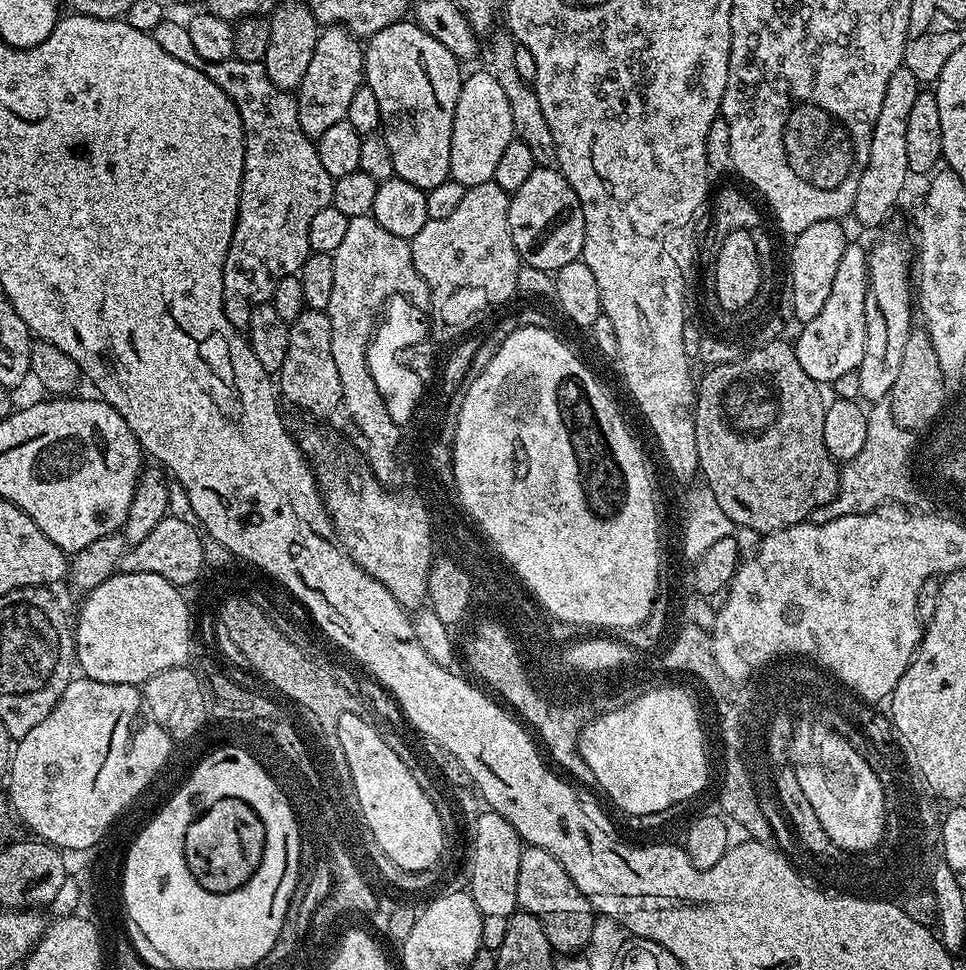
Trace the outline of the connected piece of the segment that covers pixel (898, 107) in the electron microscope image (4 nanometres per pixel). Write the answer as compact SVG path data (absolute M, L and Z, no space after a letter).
M900 67L890 74L886 94L882 97L882 111L878 122L874 122L874 134L870 142L870 158L866 170L862 170L862 182L858 182L858 194L854 198L851 215L864 228L876 228L888 220L892 207L904 192L904 183L910 180L906 162L906 125L910 119L910 109L922 91L922 85L910 70Z

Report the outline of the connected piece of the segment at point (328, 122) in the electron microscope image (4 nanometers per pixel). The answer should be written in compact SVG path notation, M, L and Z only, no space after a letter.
M338 24L321 27L318 42L314 42L314 54L310 57L306 78L302 78L295 93L298 122L306 135L313 138L321 136L330 126L334 126L334 122L347 120L354 90L363 84L364 48L361 41Z

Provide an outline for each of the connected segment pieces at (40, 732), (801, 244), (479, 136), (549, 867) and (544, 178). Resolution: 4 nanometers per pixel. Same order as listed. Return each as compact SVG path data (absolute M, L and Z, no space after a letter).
M74 678L66 686L66 690L62 694L60 701L54 706L54 710L50 710L50 714L46 714L46 718L42 718L42 722L38 722L38 726L34 726L34 730L30 730L30 734L26 734L20 740L15 741L14 751L6 777L8 783L8 793L6 799L12 805L12 811L19 823L29 828L33 837L45 840L47 844L52 844L55 848L61 850L69 848L70 850L83 849L86 846L94 846L99 844L108 835L108 827L115 822L116 818L136 799L140 796L140 791L159 774L164 768L164 763L168 760L168 755L172 752L174 741L171 736L166 734L166 730L162 730L162 726L145 722L139 724L136 719L142 716L142 692L135 684L111 684L110 682L98 682L87 678Z
M839 220L814 222L814 226L806 226L806 230L791 241L792 253L788 256L786 276L793 284L793 314L801 325L815 318L822 311L826 298L830 298L830 286L834 283L834 274L846 247L844 226Z
M487 70L472 72L463 77L458 94L458 106L454 106L454 130L450 134L450 177L462 182L462 186L473 188L482 182L492 179L494 169L498 166L498 161L502 159L502 154L506 151L506 146L514 138L514 121L510 115L510 102L506 102L506 94L502 86L498 86L498 78Z
M525 847L522 862L518 862L518 905L542 922L542 930L546 930L546 938L557 953L579 953L592 940L597 913L582 890L574 886L570 874L546 850Z
M537 166L530 174L530 178L526 178L525 184L518 186L518 190L511 193L508 213L510 214L508 229L514 238L516 252L527 267L554 274L559 268L566 266L566 262L581 259L584 250L582 206L578 202L578 194L574 194L570 182L566 182L566 178L555 167Z

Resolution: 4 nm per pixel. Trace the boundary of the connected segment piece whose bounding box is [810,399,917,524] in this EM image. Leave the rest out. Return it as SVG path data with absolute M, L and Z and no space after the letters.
M887 399L875 401L867 409L868 427L866 442L853 460L840 468L840 494L826 506L814 510L810 520L813 524L830 522L850 514L866 514L889 502L912 502L917 485L907 474L908 438L902 436L902 426L894 422L888 410Z

